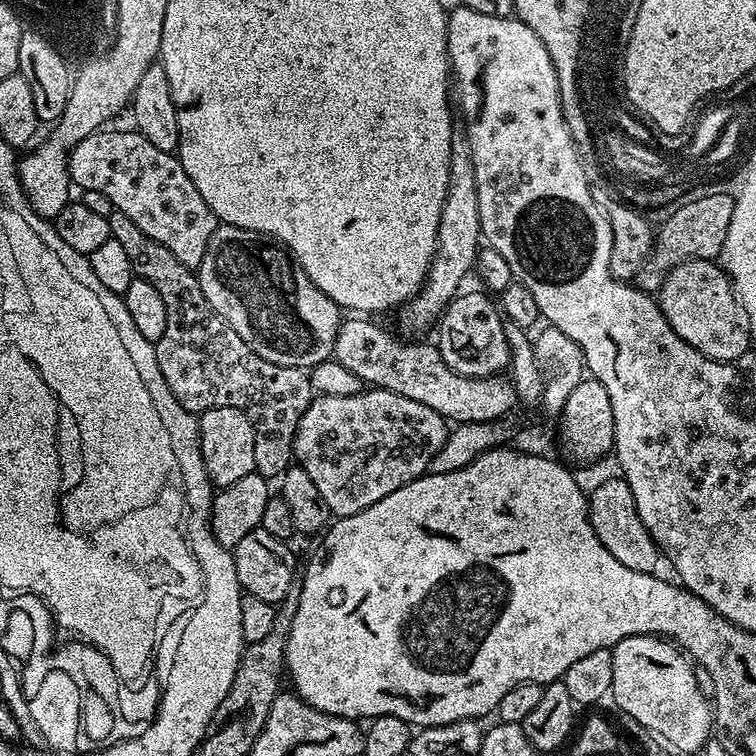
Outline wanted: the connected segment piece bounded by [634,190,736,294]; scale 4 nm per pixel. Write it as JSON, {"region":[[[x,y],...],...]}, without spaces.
{"region":[[[718,190],[708,200],[700,200],[700,203],[689,204],[681,208],[680,212],[668,221],[668,227],[664,228],[660,238],[658,250],[654,250],[642,262],[638,270],[634,284],[642,291],[649,294],[659,293],[664,280],[680,264],[688,260],[715,261],[722,250],[722,242],[726,242],[726,230],[730,230],[730,218],[734,214],[735,195],[731,191]]]}

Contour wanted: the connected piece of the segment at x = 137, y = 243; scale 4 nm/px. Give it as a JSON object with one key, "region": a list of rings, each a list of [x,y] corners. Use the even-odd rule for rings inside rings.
{"region":[[[112,211],[108,215],[108,225],[112,231],[111,239],[117,240],[122,245],[125,254],[130,257],[130,266],[136,272],[139,279],[150,282],[154,290],[166,306],[166,334],[155,341],[156,357],[158,358],[158,370],[162,370],[162,378],[166,378],[166,386],[178,398],[178,402],[193,414],[199,414],[217,408],[218,406],[230,406],[234,410],[242,410],[246,418],[254,426],[254,466],[256,471],[265,478],[279,478],[293,463],[292,447],[298,430],[298,422],[302,414],[312,404],[314,393],[312,390],[312,377],[303,368],[294,366],[278,366],[274,362],[266,362],[238,334],[212,309],[210,302],[202,294],[199,275],[193,269],[188,268],[162,242],[154,242],[126,214]]]}

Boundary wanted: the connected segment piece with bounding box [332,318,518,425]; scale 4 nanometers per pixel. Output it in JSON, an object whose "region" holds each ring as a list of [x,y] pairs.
{"region":[[[348,318],[340,325],[340,329],[336,332],[336,341],[332,346],[335,360],[342,366],[346,366],[346,370],[350,370],[350,374],[358,374],[361,385],[371,386],[374,388],[385,388],[394,394],[402,394],[402,398],[414,398],[414,402],[422,402],[422,406],[430,406],[430,410],[434,410],[438,414],[442,414],[445,420],[451,422],[453,425],[469,424],[470,422],[486,422],[487,420],[498,420],[507,417],[507,412],[512,407],[517,407],[518,401],[516,399],[516,387],[512,380],[507,375],[497,374],[495,376],[459,376],[454,370],[450,370],[450,366],[446,366],[446,362],[442,358],[439,347],[435,343],[432,344],[415,344],[412,340],[399,340],[396,336],[391,336],[384,328],[379,328],[375,324],[375,319],[372,318]]]}

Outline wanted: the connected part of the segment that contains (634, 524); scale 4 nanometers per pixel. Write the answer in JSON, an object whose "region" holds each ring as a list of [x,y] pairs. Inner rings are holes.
{"region":[[[613,474],[604,480],[588,496],[588,517],[590,526],[594,526],[594,534],[598,534],[598,542],[622,562],[622,566],[630,566],[630,570],[655,573],[656,563],[662,560],[662,553],[652,541],[651,534],[642,526],[642,518],[638,518],[638,506],[634,506],[634,494],[630,494],[630,486],[619,475]]]}

